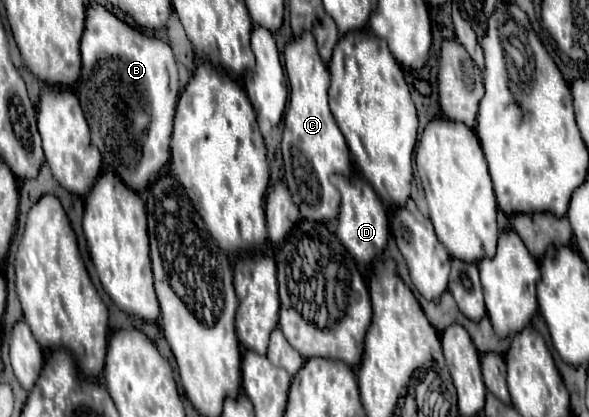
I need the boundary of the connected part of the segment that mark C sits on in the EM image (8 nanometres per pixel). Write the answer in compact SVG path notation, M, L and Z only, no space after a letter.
M310 31L288 41L284 49L286 75L290 83L290 99L286 105L286 125L282 137L284 155L284 179L304 219L330 221L338 215L338 191L330 183L334 173L352 173L352 159L346 139L334 121L328 107L330 73L318 55L316 41Z

